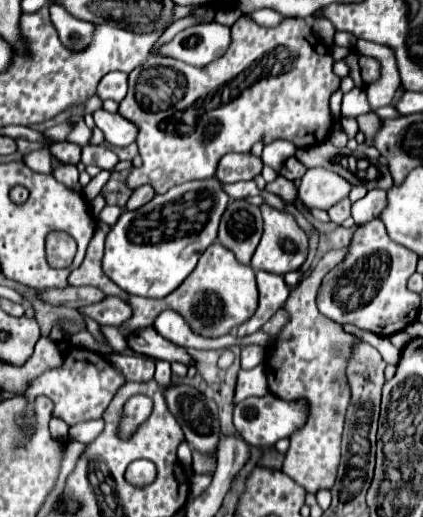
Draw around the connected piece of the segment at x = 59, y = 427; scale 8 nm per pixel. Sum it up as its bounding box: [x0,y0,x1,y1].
[49,417,69,440]

